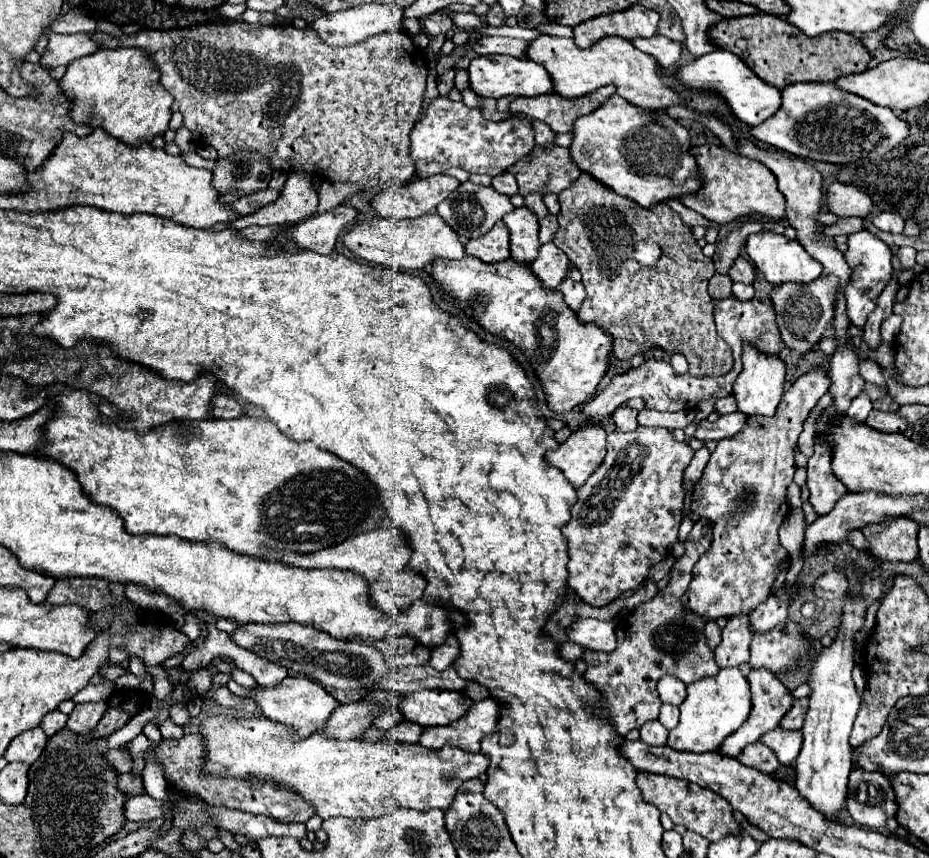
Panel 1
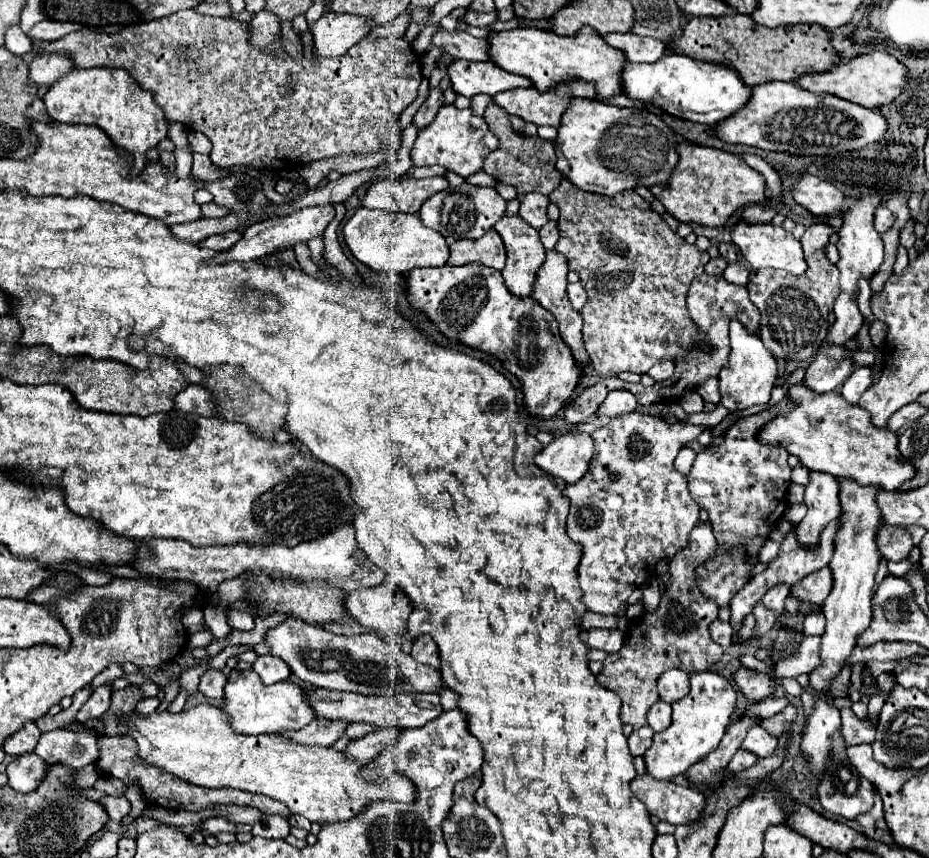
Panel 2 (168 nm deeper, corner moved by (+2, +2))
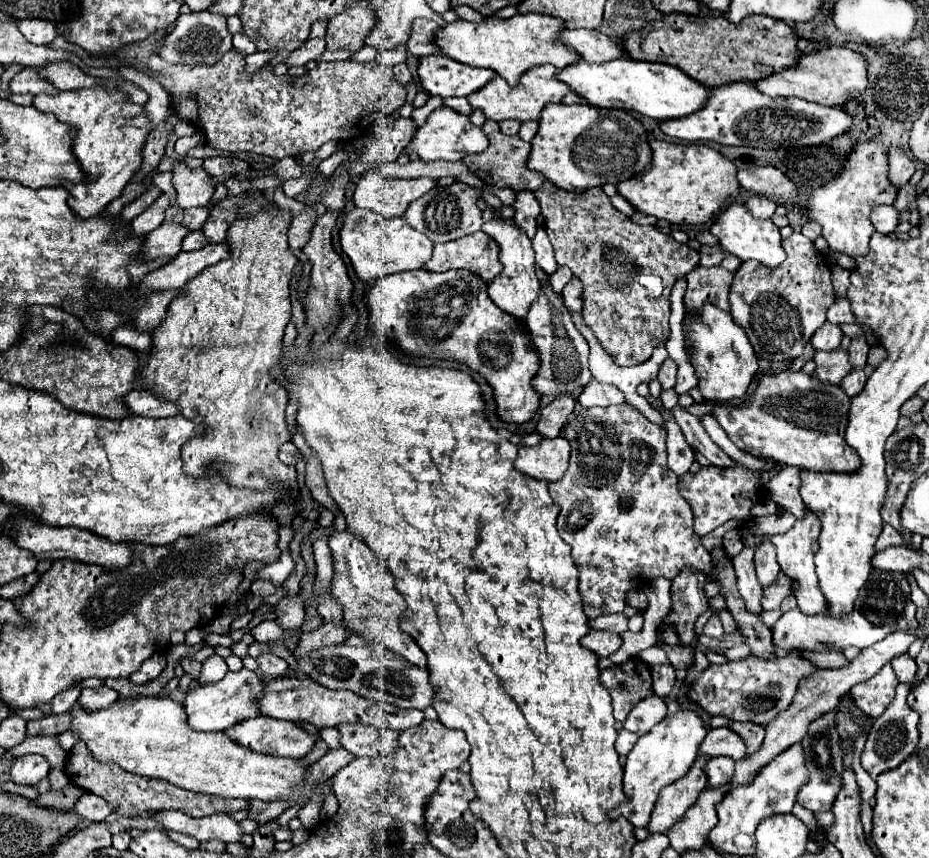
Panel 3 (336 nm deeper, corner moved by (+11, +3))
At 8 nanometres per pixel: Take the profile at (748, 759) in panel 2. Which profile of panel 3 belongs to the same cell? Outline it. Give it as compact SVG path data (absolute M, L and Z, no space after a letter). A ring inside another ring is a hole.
M713 757L705 767L705 775L709 777L709 787L723 787L731 781L735 773L735 761L731 757Z

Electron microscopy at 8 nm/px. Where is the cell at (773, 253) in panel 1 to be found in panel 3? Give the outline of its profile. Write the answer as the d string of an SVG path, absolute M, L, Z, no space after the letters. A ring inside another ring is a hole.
M729 205L725 211L721 211L715 217L715 223L709 229L721 243L721 247L733 255L737 255L741 261L747 259L755 259L761 261L763 265L769 267L777 267L779 263L785 261L785 251L781 247L781 235L779 235L779 227L771 221L771 219L757 219L751 217L749 211L745 211L745 205Z

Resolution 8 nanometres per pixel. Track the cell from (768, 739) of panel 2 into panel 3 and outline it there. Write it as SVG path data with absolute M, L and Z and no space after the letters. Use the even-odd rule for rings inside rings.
M721 727L721 729L709 729L705 739L701 741L699 749L701 757L731 757L731 759L743 759L745 757L745 743L739 735L733 731Z

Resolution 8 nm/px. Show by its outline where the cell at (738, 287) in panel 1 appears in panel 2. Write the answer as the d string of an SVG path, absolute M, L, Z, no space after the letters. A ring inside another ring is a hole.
M734 262L734 264L728 264L726 272L724 272L724 280L730 282L730 284L736 284L736 286L746 286L748 284L748 268L740 262Z

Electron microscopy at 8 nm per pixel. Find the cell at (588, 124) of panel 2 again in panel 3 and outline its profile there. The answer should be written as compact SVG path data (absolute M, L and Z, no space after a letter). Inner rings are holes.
M551 103L541 111L539 131L531 141L527 167L565 191L585 191L597 185L625 181L651 161L643 125L627 111L595 109L591 105Z

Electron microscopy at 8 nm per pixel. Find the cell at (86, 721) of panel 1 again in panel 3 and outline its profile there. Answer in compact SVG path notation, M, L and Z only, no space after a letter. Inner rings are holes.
M103 685L101 689L83 689L81 697L79 697L79 703L85 709L99 711L99 709L105 709L105 707L113 705L117 699L119 699L119 693Z

